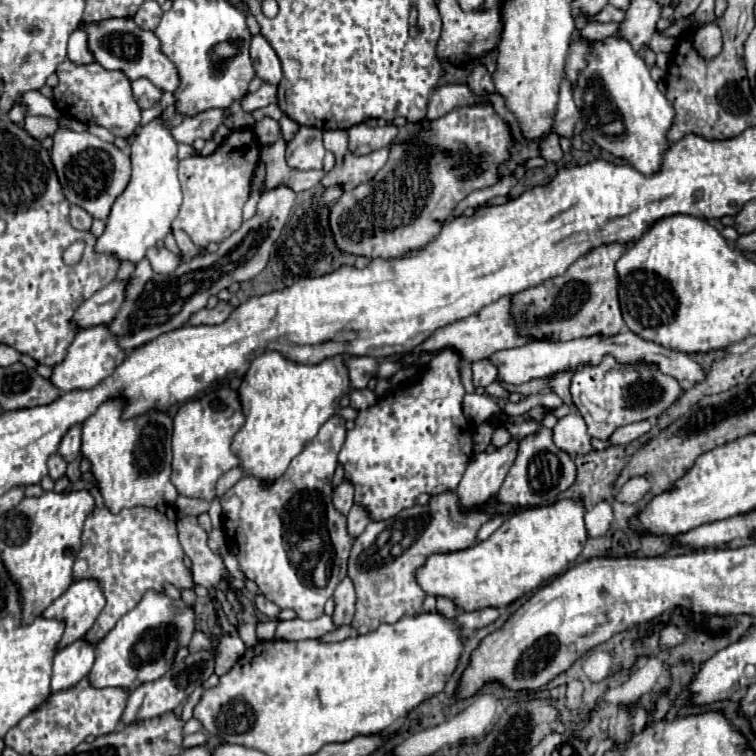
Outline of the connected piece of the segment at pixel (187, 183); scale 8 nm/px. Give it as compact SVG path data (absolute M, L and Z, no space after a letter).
M248 128L232 130L210 156L194 154L180 160L178 178L184 192L184 202L172 230L184 230L196 246L206 248L210 242L222 242L242 226L242 208L252 192L254 170L260 162L260 142Z

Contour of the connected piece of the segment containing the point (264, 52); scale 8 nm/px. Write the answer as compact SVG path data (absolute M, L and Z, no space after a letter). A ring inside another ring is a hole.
M254 36L250 44L250 58L256 70L256 76L260 76L268 84L278 84L282 78L282 66L280 60L270 46L270 42L264 36Z

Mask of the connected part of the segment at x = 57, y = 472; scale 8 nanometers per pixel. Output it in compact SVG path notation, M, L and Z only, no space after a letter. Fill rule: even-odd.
M56 452L56 454L52 454L50 458L48 458L48 476L52 478L52 480L58 480L60 476L64 476L66 474L66 460Z

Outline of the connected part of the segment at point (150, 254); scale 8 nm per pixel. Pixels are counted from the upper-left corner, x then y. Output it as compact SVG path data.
M158 246L148 248L146 258L148 258L152 270L158 274L172 274L176 270L176 266L180 264L180 258L174 252L170 252L168 248L158 248Z

